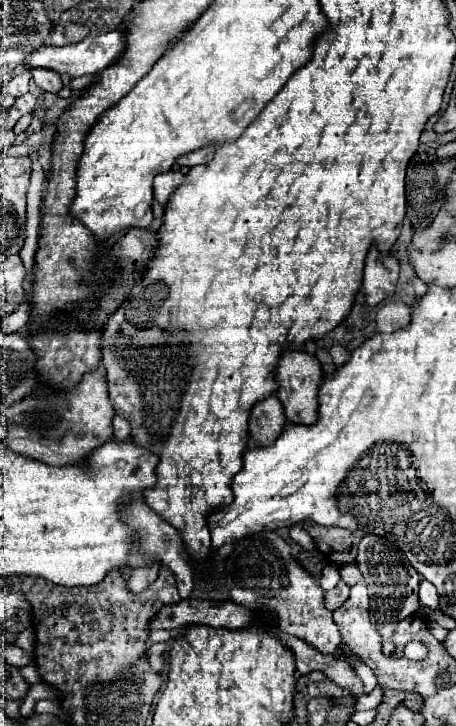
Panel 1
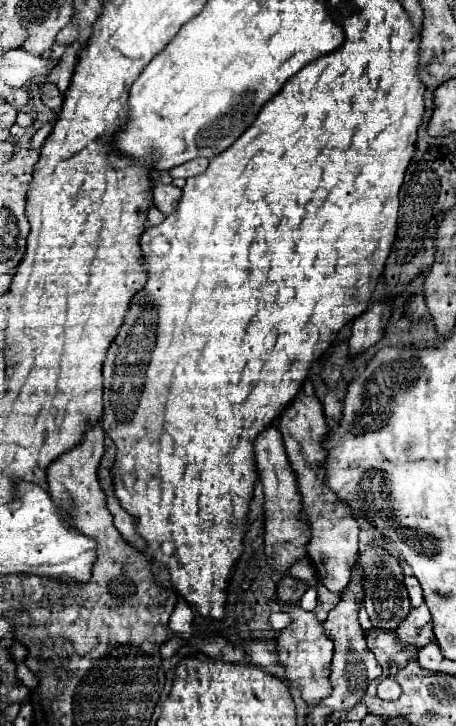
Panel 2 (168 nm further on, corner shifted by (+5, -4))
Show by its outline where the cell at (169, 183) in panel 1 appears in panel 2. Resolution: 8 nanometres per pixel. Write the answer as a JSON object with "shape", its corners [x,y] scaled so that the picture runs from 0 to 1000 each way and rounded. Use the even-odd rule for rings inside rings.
{"shape":[[[342,252],[333,260],[333,274],[338,282],[368,296],[373,291],[382,291],[382,280],[390,280],[390,274],[399,271],[399,263],[386,255],[360,255],[360,252]]]}

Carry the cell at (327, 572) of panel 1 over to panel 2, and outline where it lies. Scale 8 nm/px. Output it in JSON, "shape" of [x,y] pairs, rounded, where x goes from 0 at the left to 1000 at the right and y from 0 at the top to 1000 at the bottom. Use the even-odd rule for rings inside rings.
{"shape":[[[684,806],[671,817],[667,817],[667,822],[658,825],[658,833],[662,833],[662,839],[671,839],[671,842],[684,842],[689,836],[693,836],[693,822],[697,822],[697,814],[693,814],[693,806]]]}

